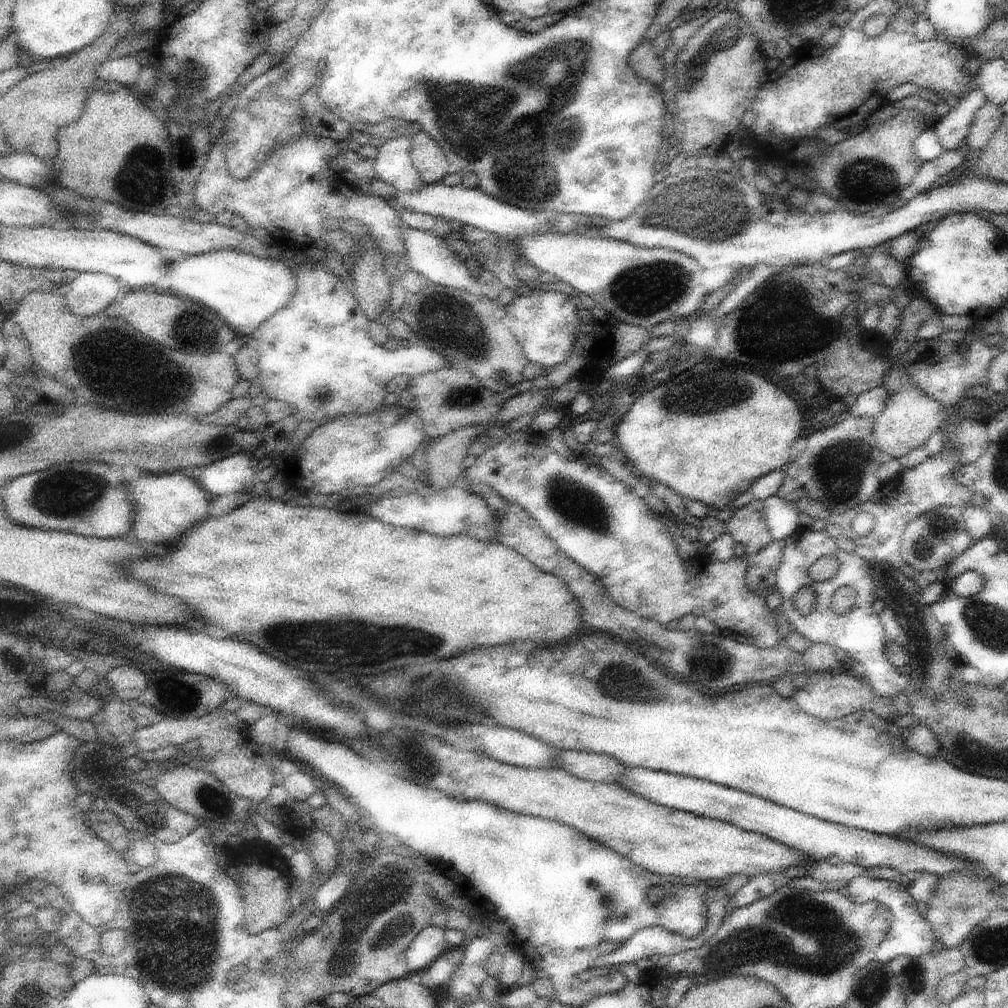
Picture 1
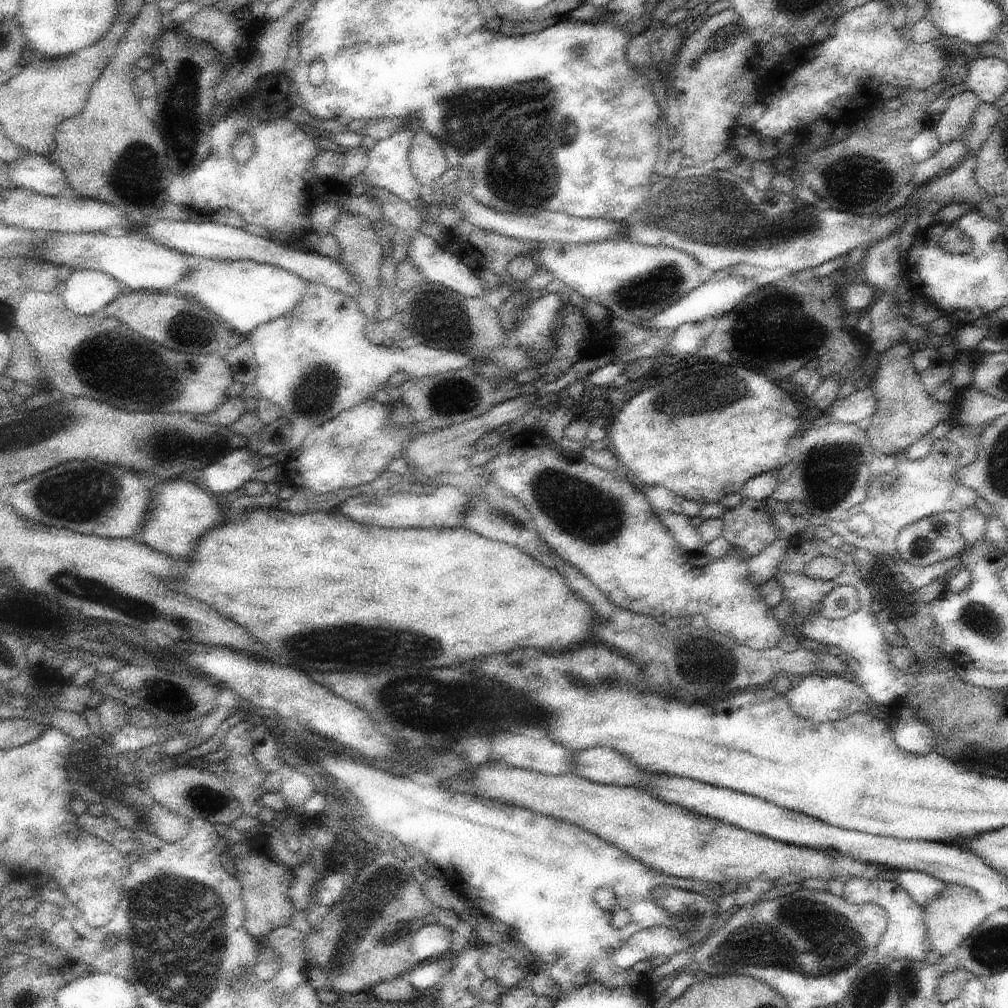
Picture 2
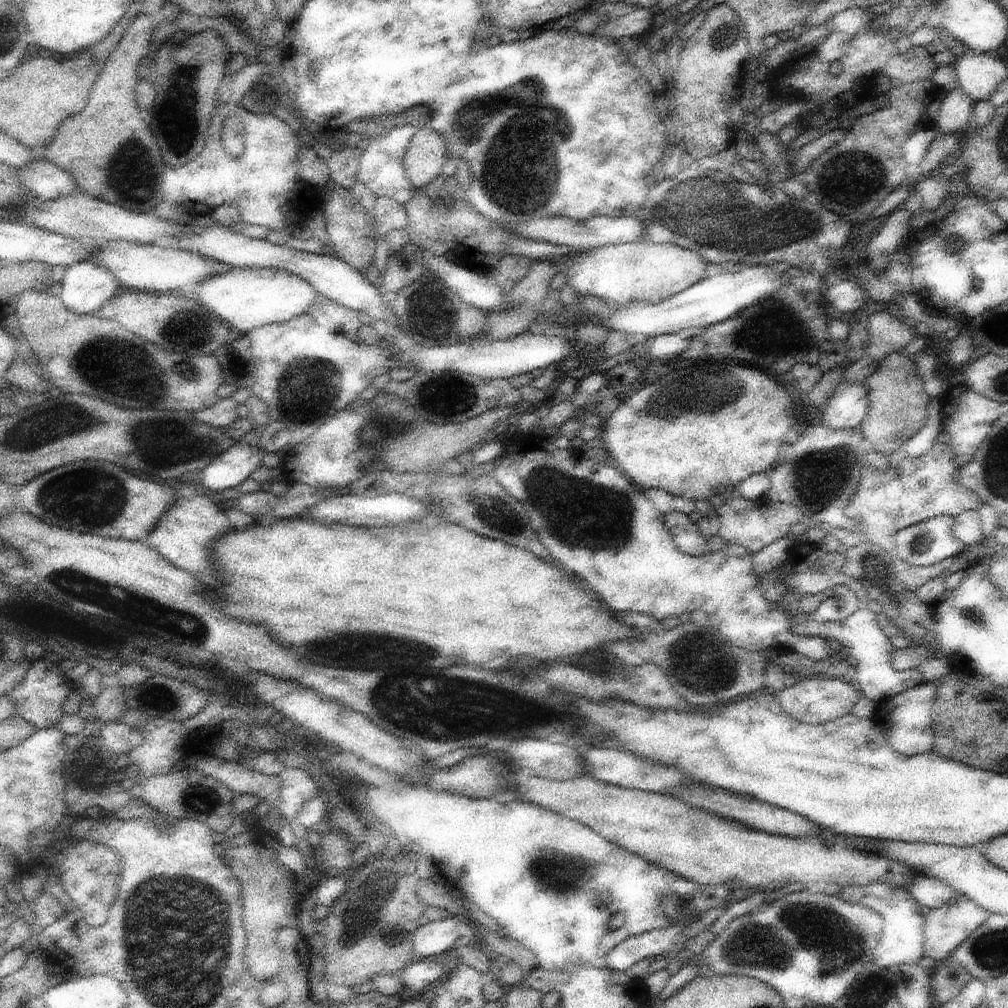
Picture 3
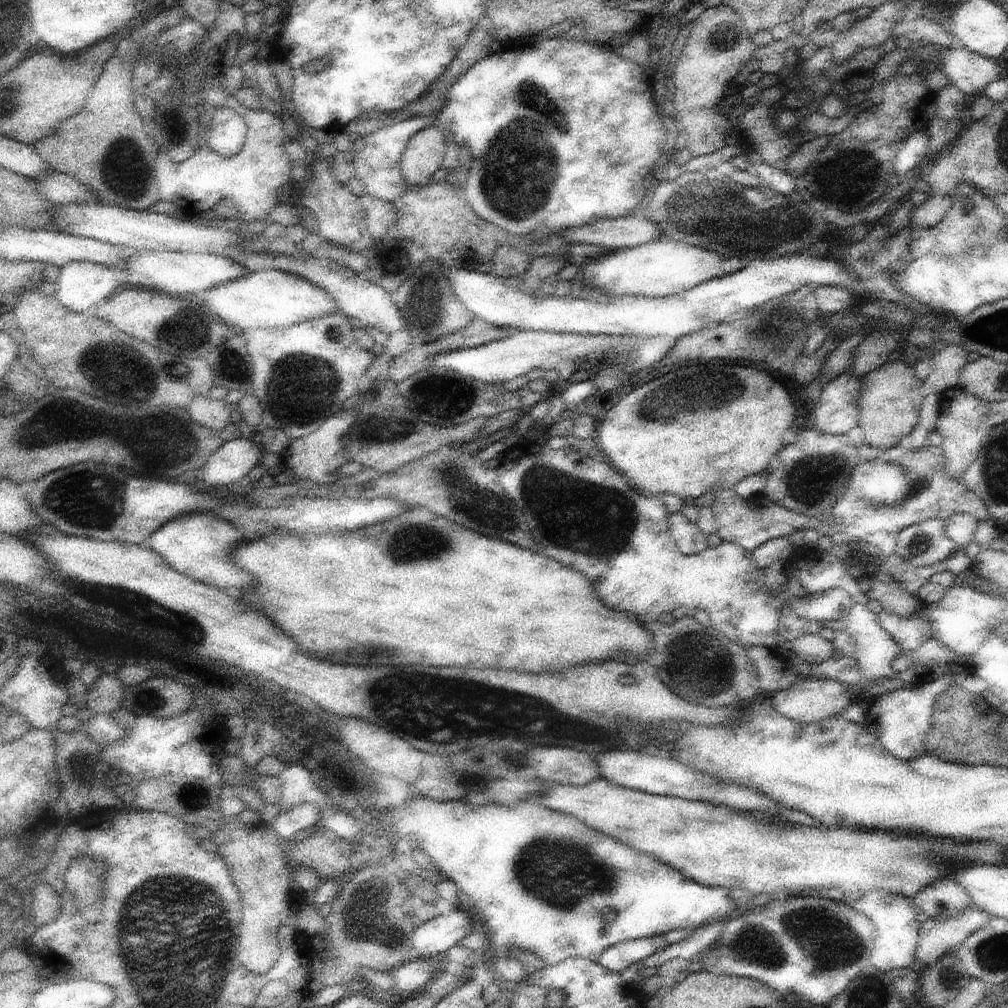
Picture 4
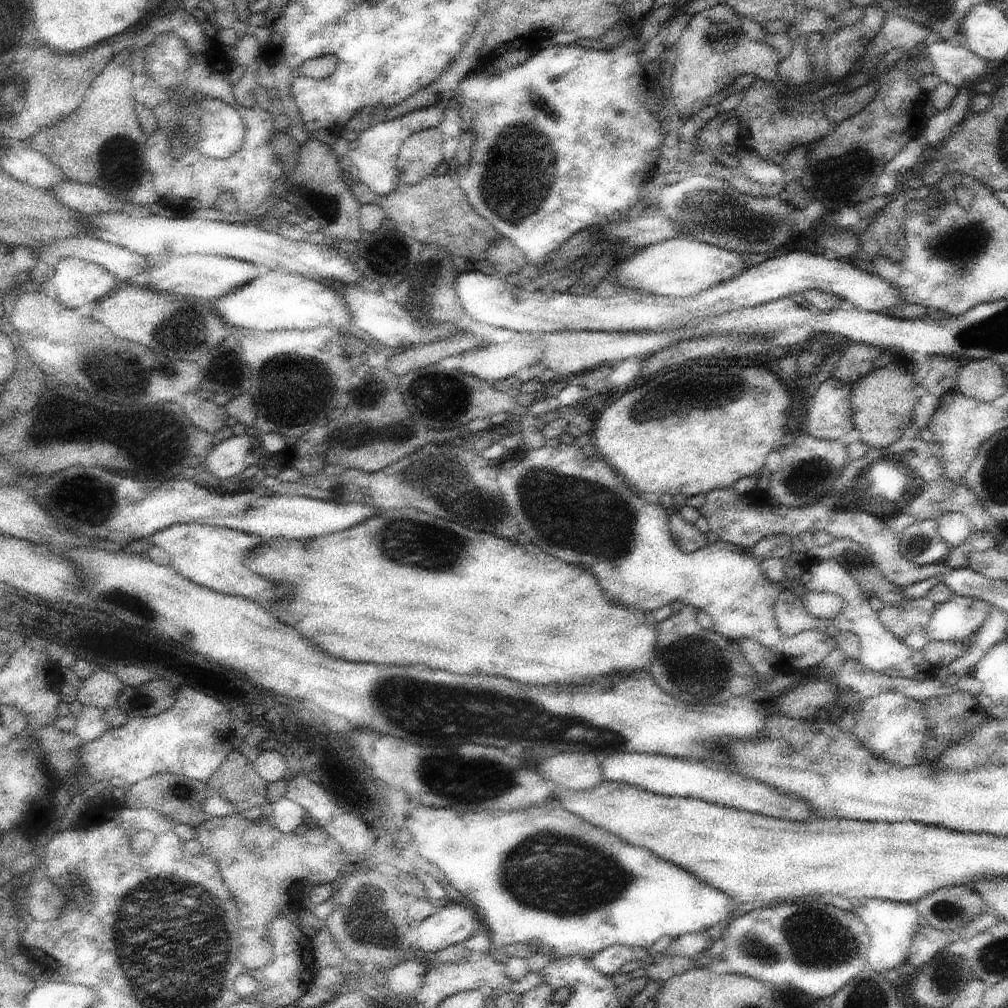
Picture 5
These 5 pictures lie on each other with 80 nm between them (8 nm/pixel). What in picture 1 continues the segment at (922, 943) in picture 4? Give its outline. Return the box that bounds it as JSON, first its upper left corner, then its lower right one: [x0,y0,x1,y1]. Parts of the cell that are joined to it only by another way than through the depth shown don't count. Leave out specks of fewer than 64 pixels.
[923,870,1000,949]

